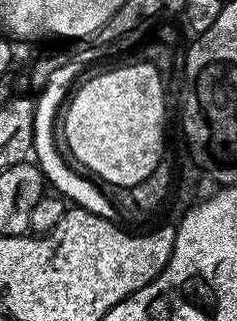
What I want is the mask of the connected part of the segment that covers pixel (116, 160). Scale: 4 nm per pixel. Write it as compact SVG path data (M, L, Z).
M136 62L137 64L125 64L122 68L113 68L110 72L104 70L98 71L95 78L85 80L84 83L74 91L71 106L66 109L63 117L63 143L68 149L70 156L77 161L87 171L93 173L98 181L104 182L106 185L114 184L117 188L125 188L132 190L139 182L143 182L143 178L147 178L147 174L151 174L151 170L155 170L155 166L163 158L161 147L165 144L165 84L161 81L163 75L162 69L157 68L153 64L144 62Z

